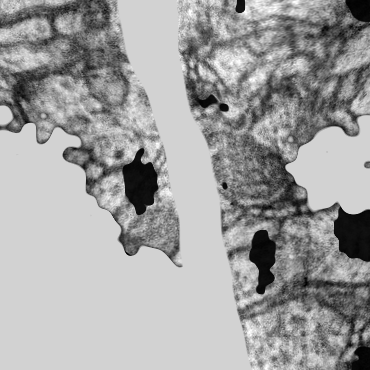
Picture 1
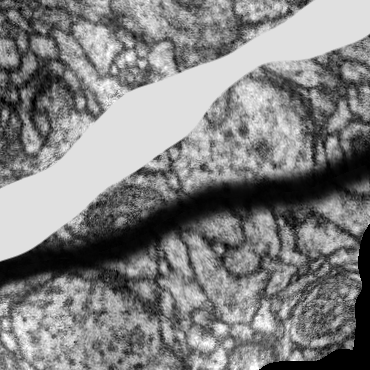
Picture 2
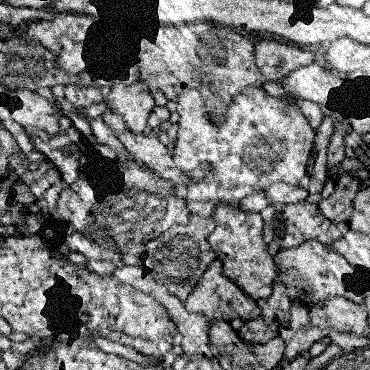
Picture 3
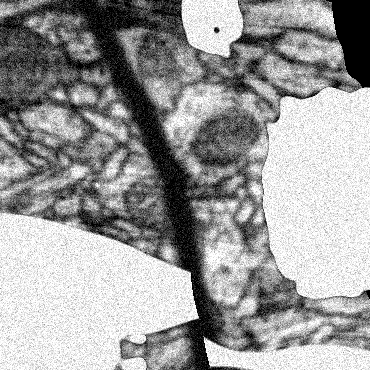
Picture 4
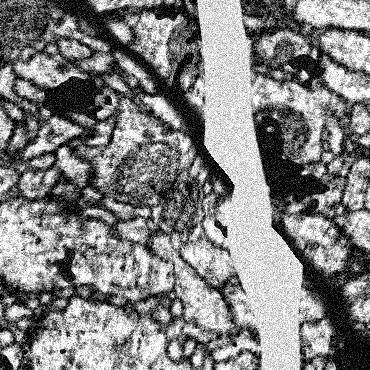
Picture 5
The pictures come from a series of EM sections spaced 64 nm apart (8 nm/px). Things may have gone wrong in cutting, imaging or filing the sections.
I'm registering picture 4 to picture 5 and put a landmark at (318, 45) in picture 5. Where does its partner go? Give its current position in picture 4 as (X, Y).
(271, 51)

